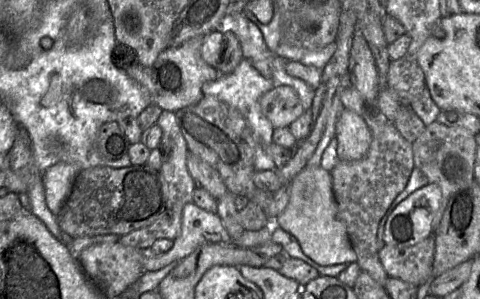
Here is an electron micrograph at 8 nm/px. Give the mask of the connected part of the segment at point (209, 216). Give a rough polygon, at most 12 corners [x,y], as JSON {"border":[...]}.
{"border":[[193,202],[181,233],[162,255],[143,250],[143,272],[189,256],[208,243],[231,243],[217,213]]}

